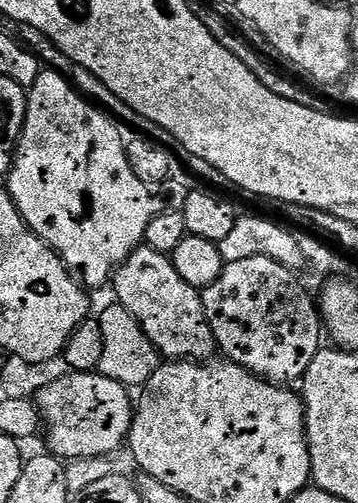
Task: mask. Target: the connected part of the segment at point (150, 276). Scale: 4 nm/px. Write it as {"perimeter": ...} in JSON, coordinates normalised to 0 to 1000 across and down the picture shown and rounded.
{"perimeter":[[[416,489],[385,491],[380,499],[335,531],[316,549],[318,590],[327,602],[369,624],[402,656],[408,670],[466,718],[589,718],[603,712],[606,692],[595,654],[573,630],[573,606],[559,573],[528,567],[528,559],[506,553],[506,543],[478,523],[475,513],[453,507],[439,495]]]}

